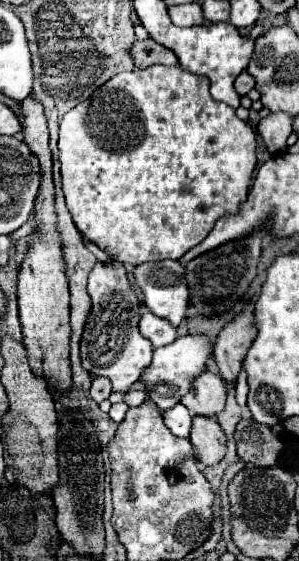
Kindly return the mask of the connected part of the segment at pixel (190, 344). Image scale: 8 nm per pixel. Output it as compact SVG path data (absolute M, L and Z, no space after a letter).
M185 335L175 339L175 343L153 349L153 361L151 365L147 365L147 369L143 369L143 375L139 377L139 381L147 389L147 397L157 403L159 409L169 409L177 405L179 399L191 389L193 377L205 369L209 353L211 345L205 335Z

